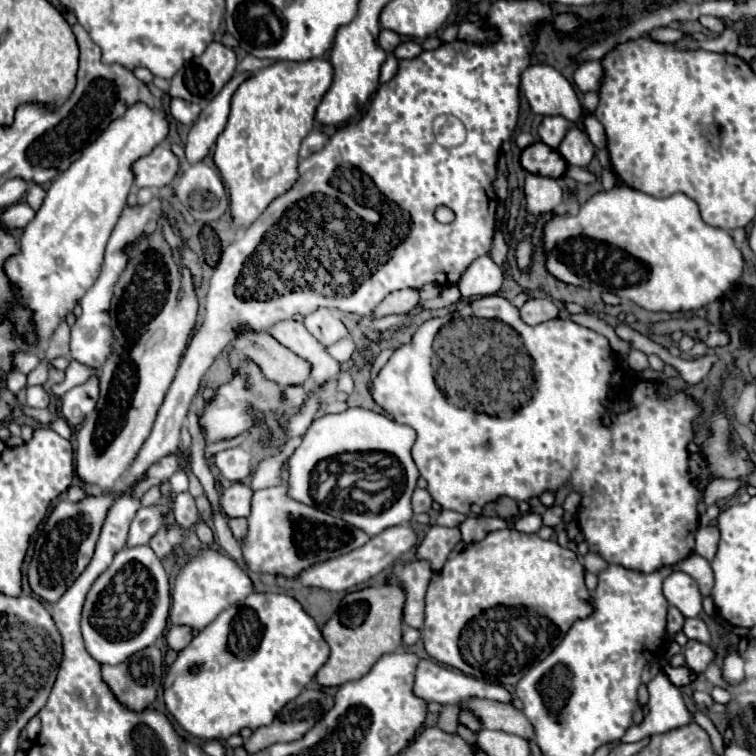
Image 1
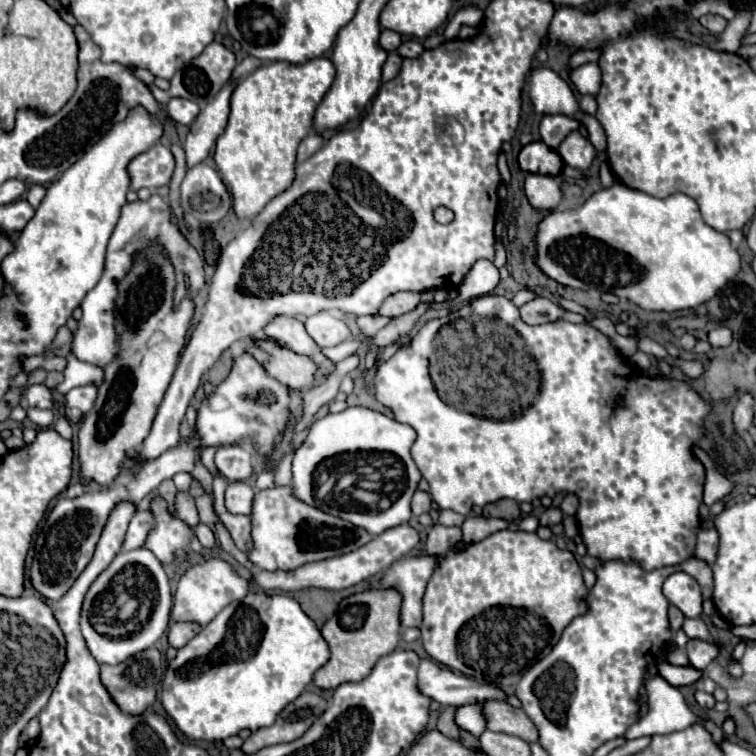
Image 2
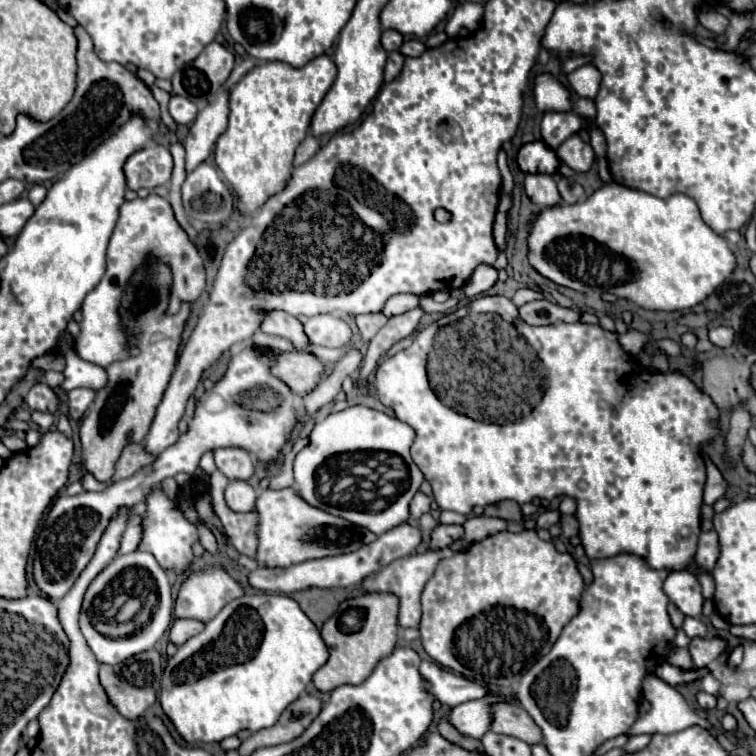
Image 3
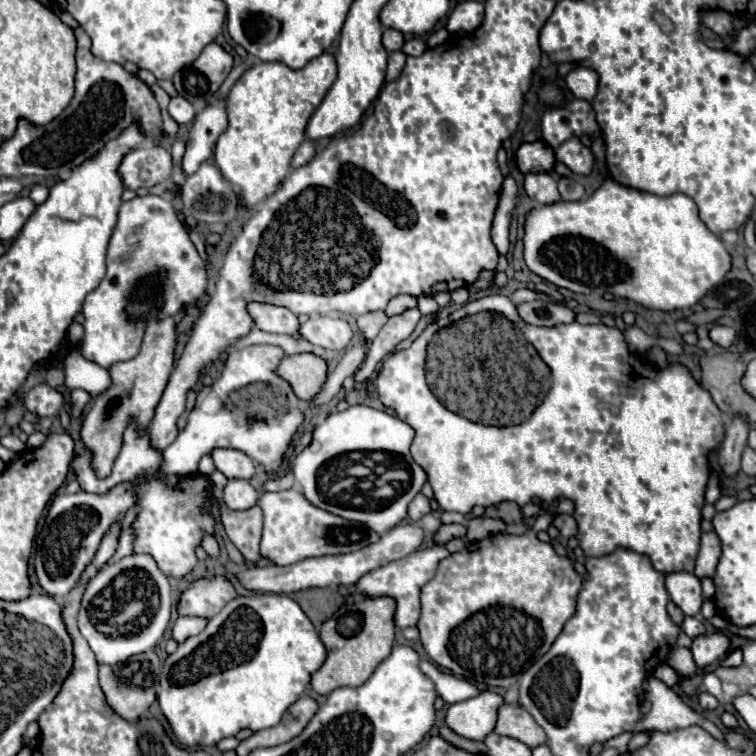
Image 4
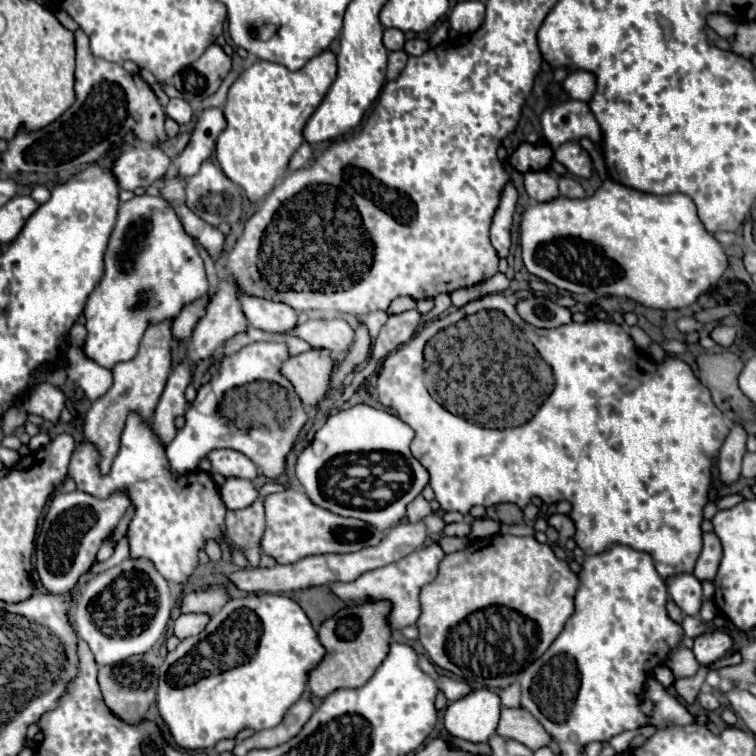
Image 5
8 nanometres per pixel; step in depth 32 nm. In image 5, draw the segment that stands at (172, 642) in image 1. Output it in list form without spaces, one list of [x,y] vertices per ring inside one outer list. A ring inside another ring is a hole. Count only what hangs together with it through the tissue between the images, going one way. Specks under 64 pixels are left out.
[[[180,614],[178,620],[174,622],[174,636],[178,640],[184,640],[188,636],[196,636],[206,628],[208,620],[210,618],[206,614]]]

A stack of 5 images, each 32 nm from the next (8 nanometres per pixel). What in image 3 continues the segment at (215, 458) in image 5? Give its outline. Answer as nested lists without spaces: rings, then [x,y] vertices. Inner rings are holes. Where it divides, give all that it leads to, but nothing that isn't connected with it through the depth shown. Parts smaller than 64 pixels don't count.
[[[218,448],[214,450],[214,460],[228,480],[248,480],[254,474],[252,456],[244,448]]]

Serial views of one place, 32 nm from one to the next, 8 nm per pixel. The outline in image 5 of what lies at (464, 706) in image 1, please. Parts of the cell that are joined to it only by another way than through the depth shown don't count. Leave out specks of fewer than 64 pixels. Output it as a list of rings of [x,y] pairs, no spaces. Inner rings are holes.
[[[502,708],[496,734],[522,742],[530,750],[538,750],[550,744],[544,726],[540,726],[540,722],[536,722],[536,718],[532,718],[532,714],[528,714],[524,708]]]

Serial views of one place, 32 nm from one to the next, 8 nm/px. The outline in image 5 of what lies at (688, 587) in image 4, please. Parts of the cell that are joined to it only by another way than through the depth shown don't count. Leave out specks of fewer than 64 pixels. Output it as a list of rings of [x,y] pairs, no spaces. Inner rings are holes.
[[[674,574],[666,580],[668,594],[688,616],[698,616],[702,606],[702,586],[694,574]]]

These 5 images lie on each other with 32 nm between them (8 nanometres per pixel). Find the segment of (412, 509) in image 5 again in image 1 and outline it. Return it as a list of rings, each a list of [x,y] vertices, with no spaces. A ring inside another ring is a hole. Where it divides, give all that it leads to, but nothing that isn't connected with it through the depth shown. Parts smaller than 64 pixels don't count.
[[[416,488],[414,494],[412,494],[412,508],[414,512],[428,512],[432,508],[432,496],[428,494],[428,490],[422,490],[422,488]]]

